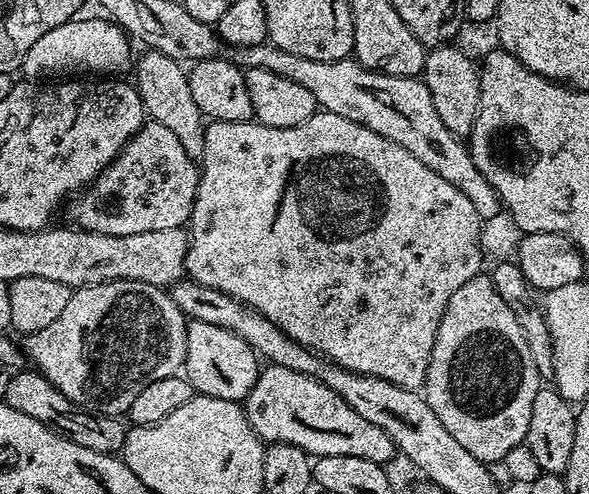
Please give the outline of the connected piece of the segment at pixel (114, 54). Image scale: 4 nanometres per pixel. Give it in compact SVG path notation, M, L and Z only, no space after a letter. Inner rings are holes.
M107 19L67 20L62 26L54 26L54 30L46 30L30 50L26 50L26 58L22 65L27 79L32 82L48 82L53 78L68 78L73 74L120 74L124 67L131 65L133 41L119 24Z

